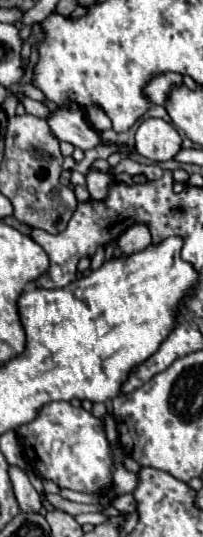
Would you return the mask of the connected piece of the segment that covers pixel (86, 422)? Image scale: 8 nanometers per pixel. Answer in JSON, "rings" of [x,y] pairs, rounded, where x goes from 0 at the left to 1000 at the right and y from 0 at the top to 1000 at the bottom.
{"rings":[[[365,743],[369,758],[345,750],[296,750],[325,747],[217,754],[158,788],[89,799],[118,844],[138,847],[138,862],[187,877],[207,892],[246,892],[286,907],[424,918],[473,918],[512,907],[552,907],[552,836],[522,818],[502,780],[473,780],[453,769],[414,765],[389,743]]]}

